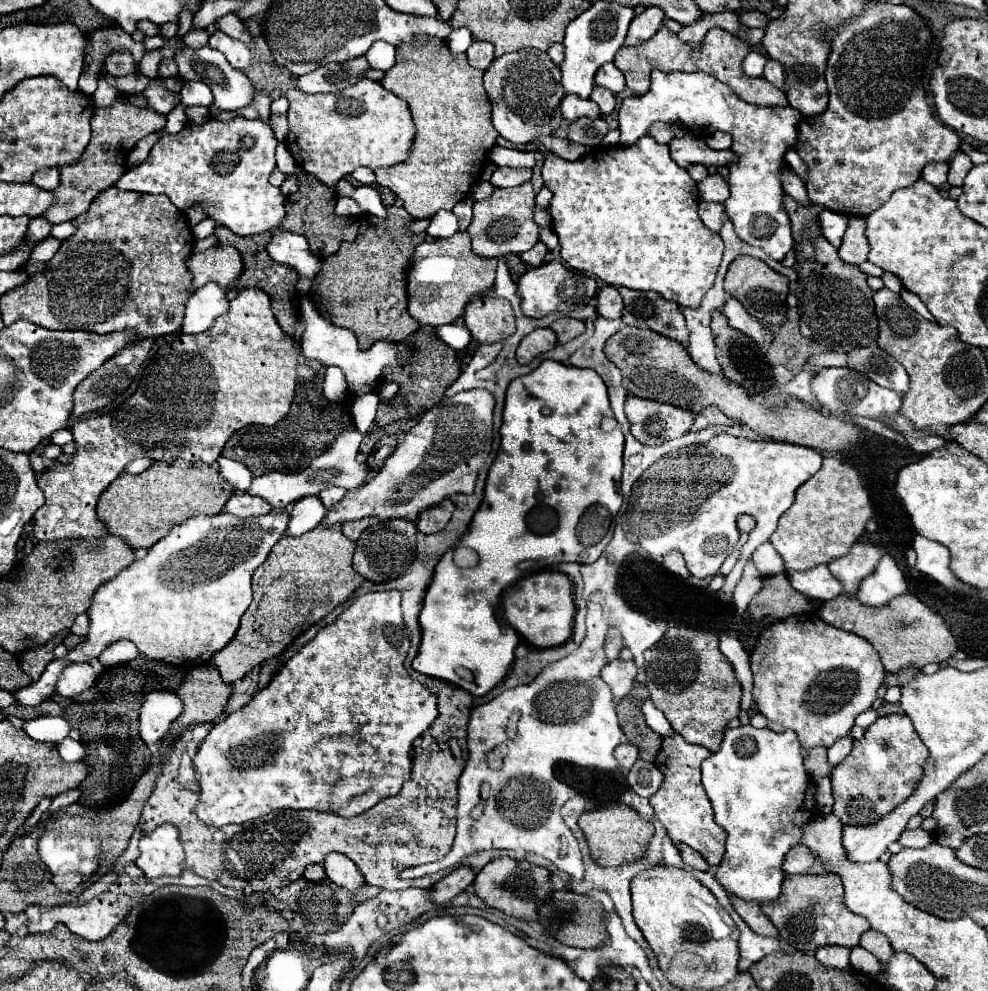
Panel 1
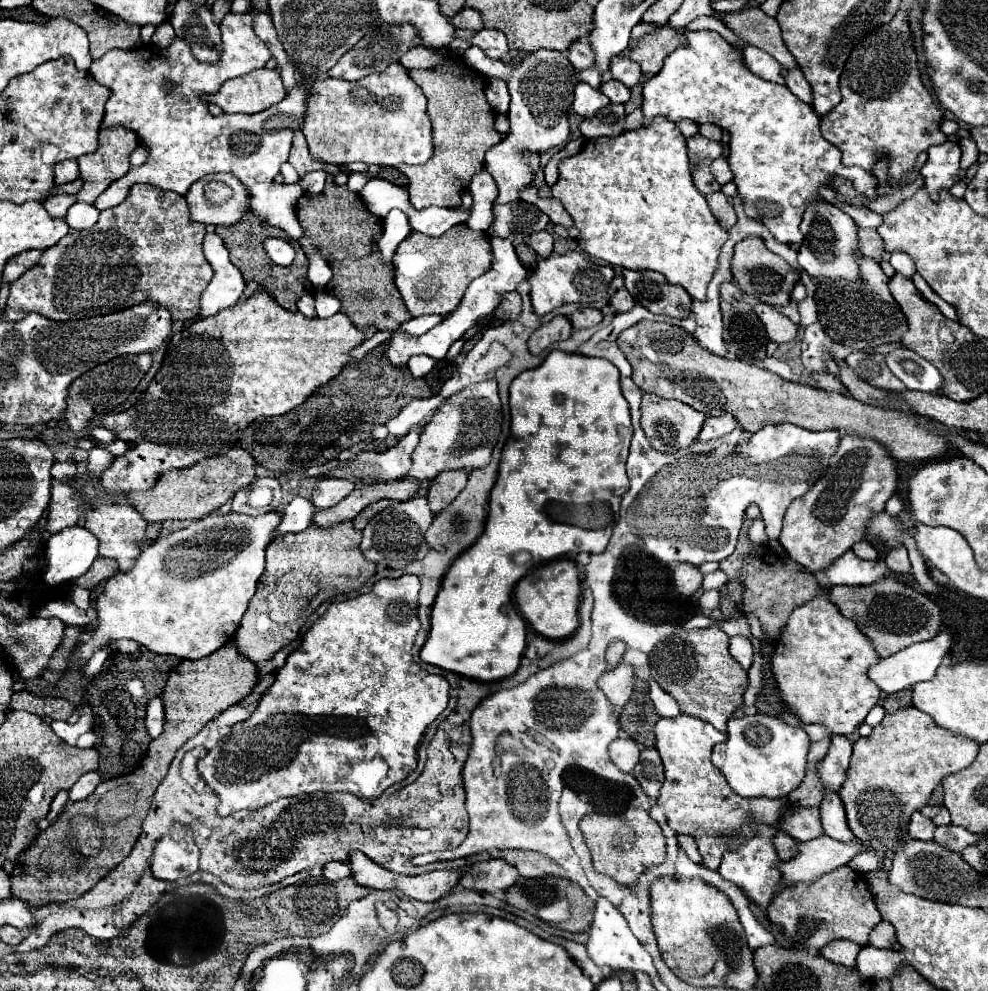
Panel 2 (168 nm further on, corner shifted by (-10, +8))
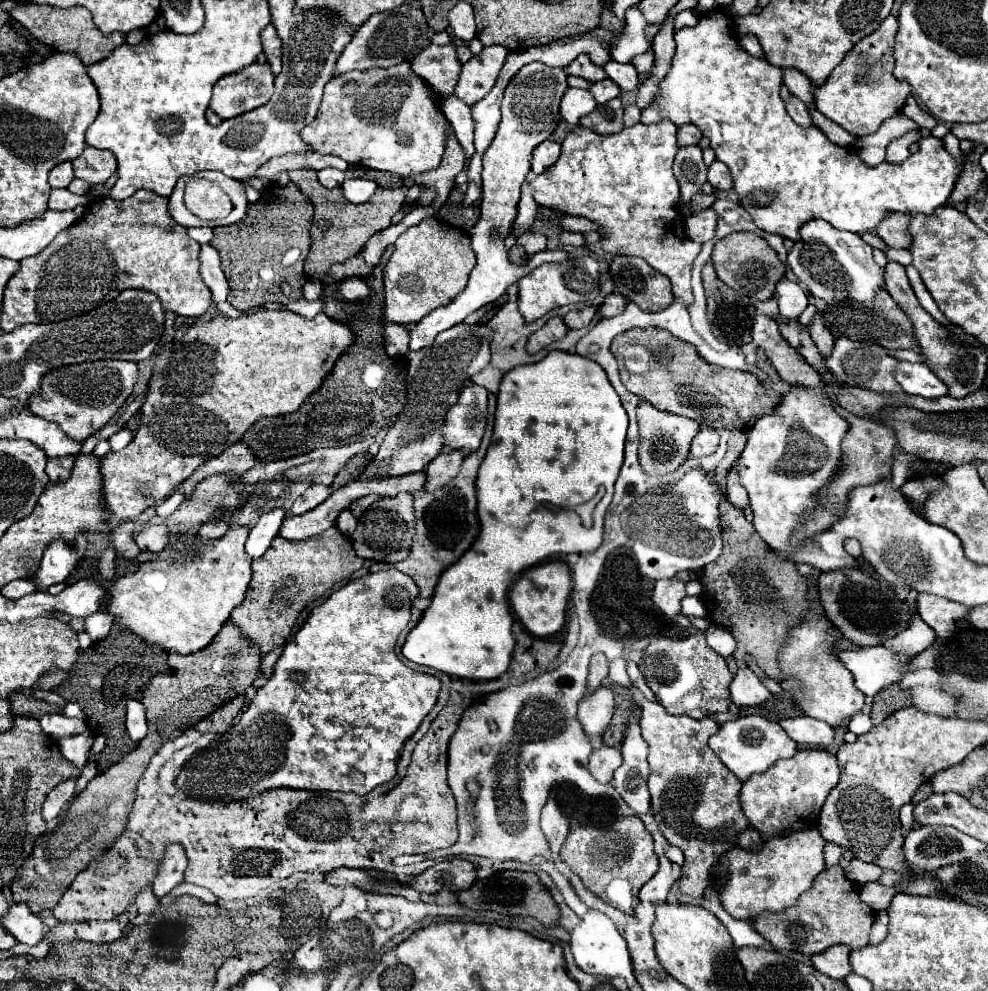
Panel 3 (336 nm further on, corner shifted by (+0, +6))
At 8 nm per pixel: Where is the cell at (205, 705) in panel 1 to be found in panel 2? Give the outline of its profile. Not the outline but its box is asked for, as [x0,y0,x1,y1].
[11,641,259,907]

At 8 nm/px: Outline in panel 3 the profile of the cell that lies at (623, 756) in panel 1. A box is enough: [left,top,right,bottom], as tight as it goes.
[589,745,623,783]

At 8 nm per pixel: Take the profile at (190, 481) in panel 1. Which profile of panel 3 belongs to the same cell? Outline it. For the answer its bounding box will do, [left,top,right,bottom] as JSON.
[175,441,255,499]

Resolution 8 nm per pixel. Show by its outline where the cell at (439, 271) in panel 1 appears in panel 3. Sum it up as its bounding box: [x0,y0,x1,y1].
[383,217,475,323]

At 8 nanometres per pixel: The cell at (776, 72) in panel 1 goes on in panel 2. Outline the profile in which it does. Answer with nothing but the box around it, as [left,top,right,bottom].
[787,69,813,105]

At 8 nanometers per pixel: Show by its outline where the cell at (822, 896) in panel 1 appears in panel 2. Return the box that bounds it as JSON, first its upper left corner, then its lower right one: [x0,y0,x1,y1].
[767,865,881,951]

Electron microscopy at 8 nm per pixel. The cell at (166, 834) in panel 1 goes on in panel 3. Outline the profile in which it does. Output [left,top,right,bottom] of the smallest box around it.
[151,843,187,897]

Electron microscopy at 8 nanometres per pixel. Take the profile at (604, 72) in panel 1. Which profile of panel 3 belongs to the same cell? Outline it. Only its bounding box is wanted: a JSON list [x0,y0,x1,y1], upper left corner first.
[603,61,639,91]

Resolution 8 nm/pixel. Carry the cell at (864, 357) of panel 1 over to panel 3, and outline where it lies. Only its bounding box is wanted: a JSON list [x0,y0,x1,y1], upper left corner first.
[895,361,947,399]

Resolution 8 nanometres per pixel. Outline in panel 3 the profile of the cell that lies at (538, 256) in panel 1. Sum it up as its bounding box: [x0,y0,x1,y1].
[517,231,547,255]

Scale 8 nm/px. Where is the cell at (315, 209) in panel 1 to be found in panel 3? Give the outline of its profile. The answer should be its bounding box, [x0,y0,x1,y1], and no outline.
[289,169,407,279]

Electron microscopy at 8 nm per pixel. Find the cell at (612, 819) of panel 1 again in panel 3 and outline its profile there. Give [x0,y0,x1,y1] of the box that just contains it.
[561,815,659,913]

